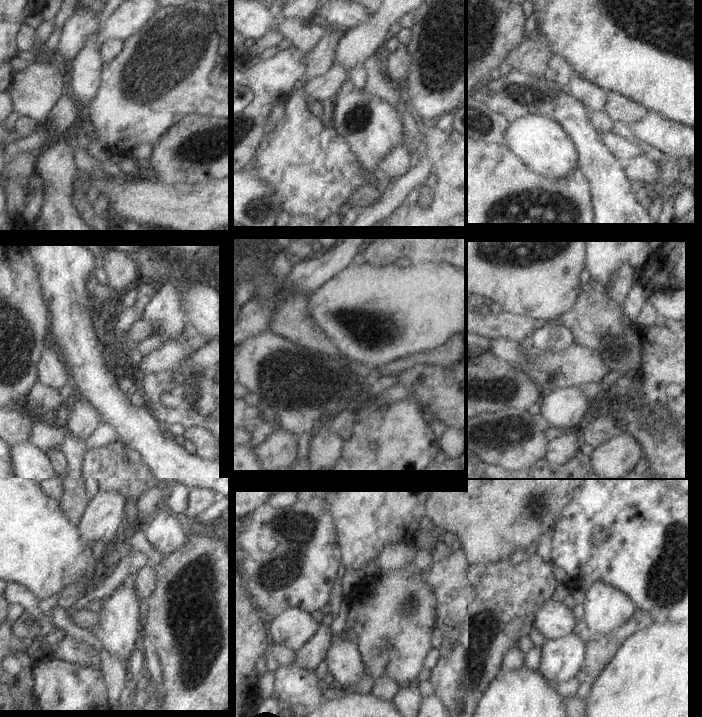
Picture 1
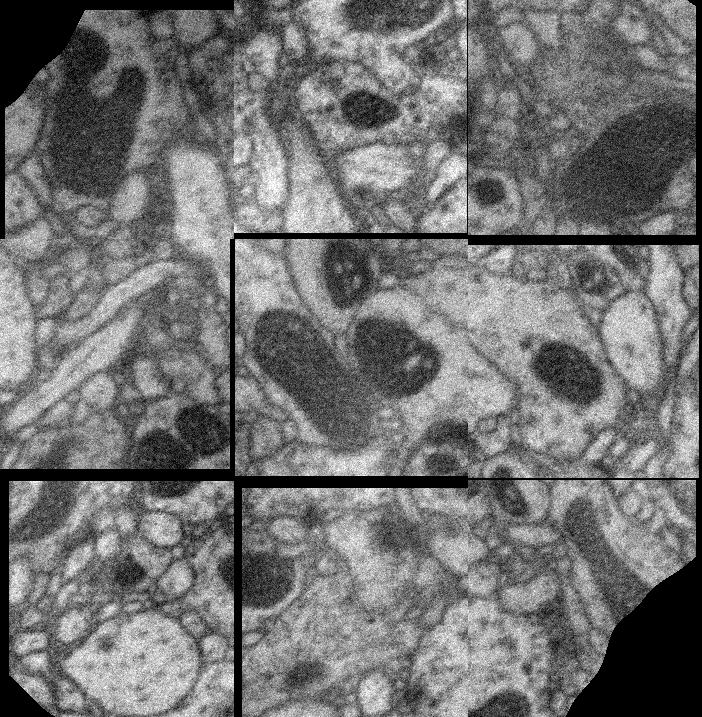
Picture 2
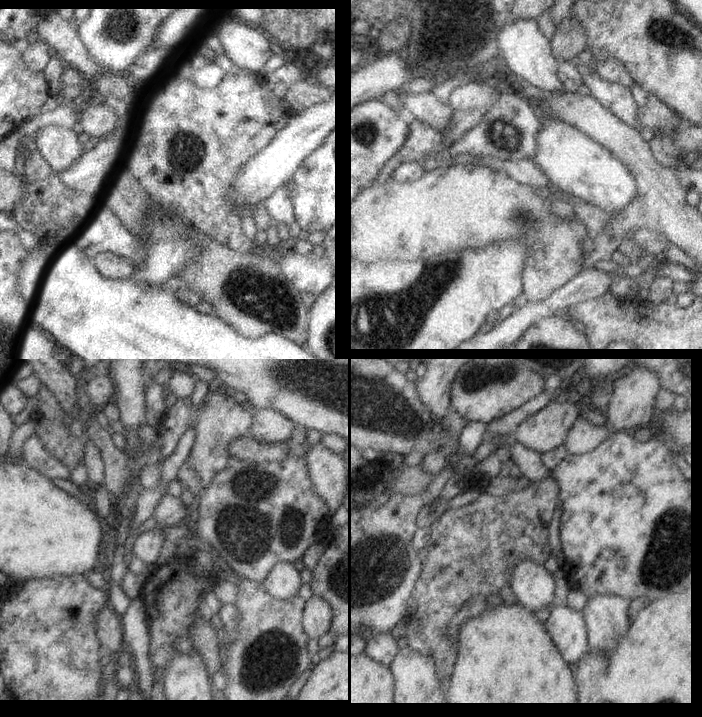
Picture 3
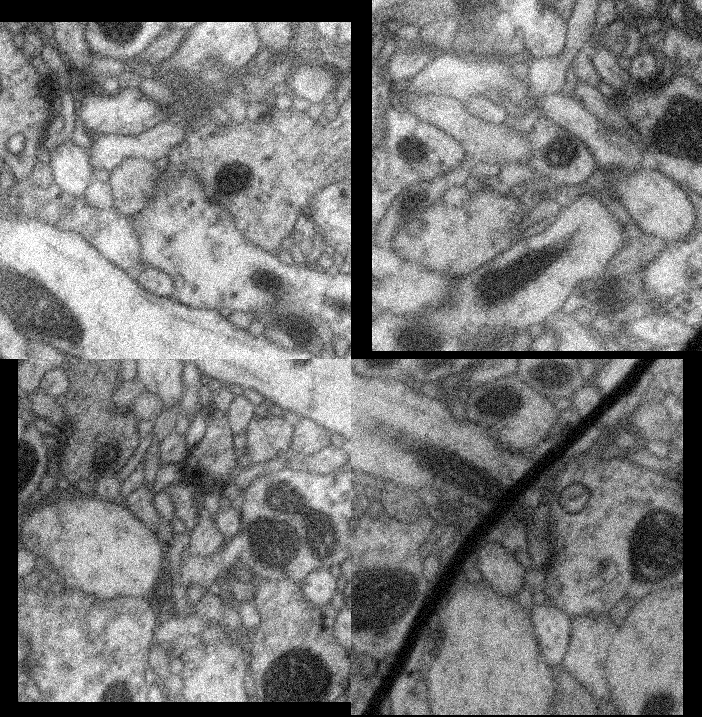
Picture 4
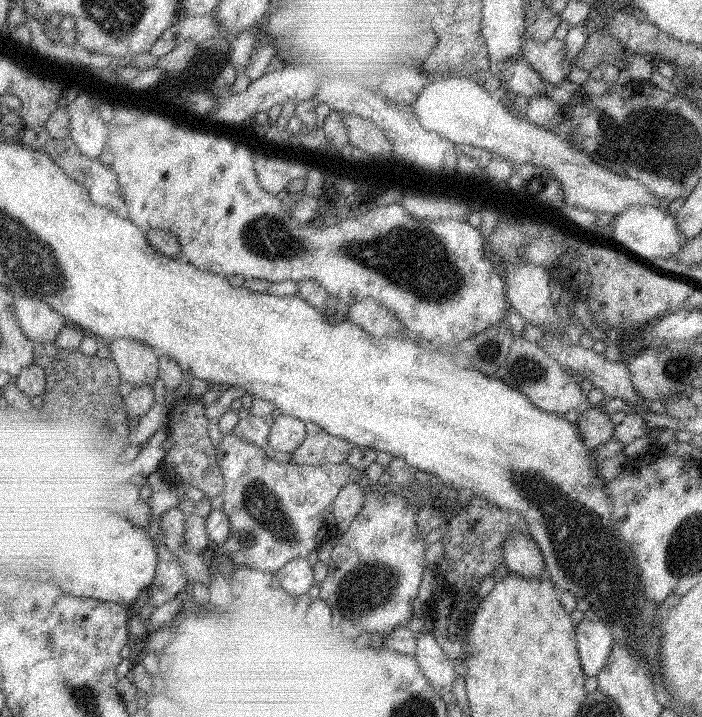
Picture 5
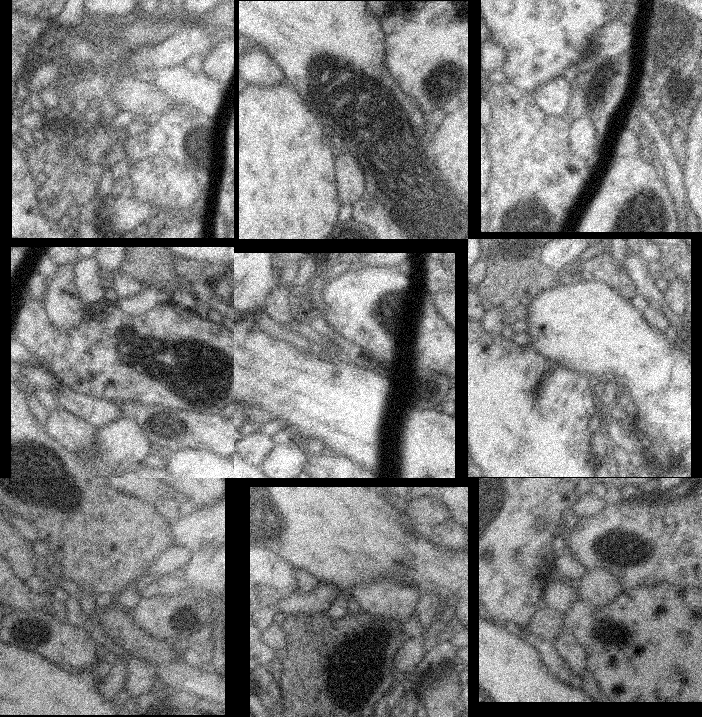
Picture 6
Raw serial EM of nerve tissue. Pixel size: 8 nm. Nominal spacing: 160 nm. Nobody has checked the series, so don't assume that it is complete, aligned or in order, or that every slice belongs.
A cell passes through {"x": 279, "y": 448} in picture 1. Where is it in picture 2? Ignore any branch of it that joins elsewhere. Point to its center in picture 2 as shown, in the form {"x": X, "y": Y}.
{"x": 243, "y": 393}

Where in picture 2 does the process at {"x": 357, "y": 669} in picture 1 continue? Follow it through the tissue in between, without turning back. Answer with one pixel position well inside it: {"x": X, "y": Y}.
{"x": 179, "y": 577}

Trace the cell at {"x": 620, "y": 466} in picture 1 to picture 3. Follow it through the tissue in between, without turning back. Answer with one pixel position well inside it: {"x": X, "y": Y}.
{"x": 630, "y": 407}

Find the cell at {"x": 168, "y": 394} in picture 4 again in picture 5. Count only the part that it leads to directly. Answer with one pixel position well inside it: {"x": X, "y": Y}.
{"x": 139, "y": 365}

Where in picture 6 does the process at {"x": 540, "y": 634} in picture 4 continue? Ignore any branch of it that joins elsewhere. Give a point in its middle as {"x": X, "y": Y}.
{"x": 350, "y": 184}

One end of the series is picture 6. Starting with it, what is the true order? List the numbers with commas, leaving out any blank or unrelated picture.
6, 5, 4, 3, 2, 1

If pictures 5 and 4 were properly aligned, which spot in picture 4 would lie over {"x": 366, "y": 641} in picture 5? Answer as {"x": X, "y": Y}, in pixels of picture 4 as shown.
{"x": 356, "y": 656}

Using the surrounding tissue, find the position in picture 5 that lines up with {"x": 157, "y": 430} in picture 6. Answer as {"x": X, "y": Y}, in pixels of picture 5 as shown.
{"x": 622, "y": 203}

